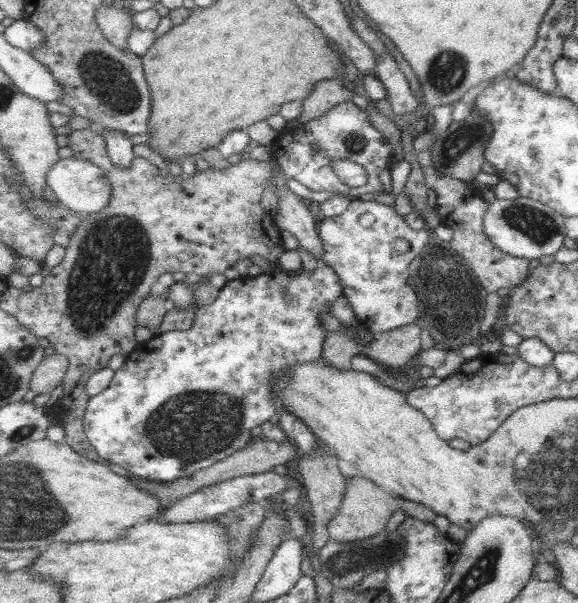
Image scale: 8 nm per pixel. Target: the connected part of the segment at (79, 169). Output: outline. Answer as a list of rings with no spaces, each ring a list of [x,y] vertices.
[[[75,156],[61,159],[48,176],[48,182],[60,203],[82,214],[100,213],[113,202],[114,186],[111,178],[98,163]]]

